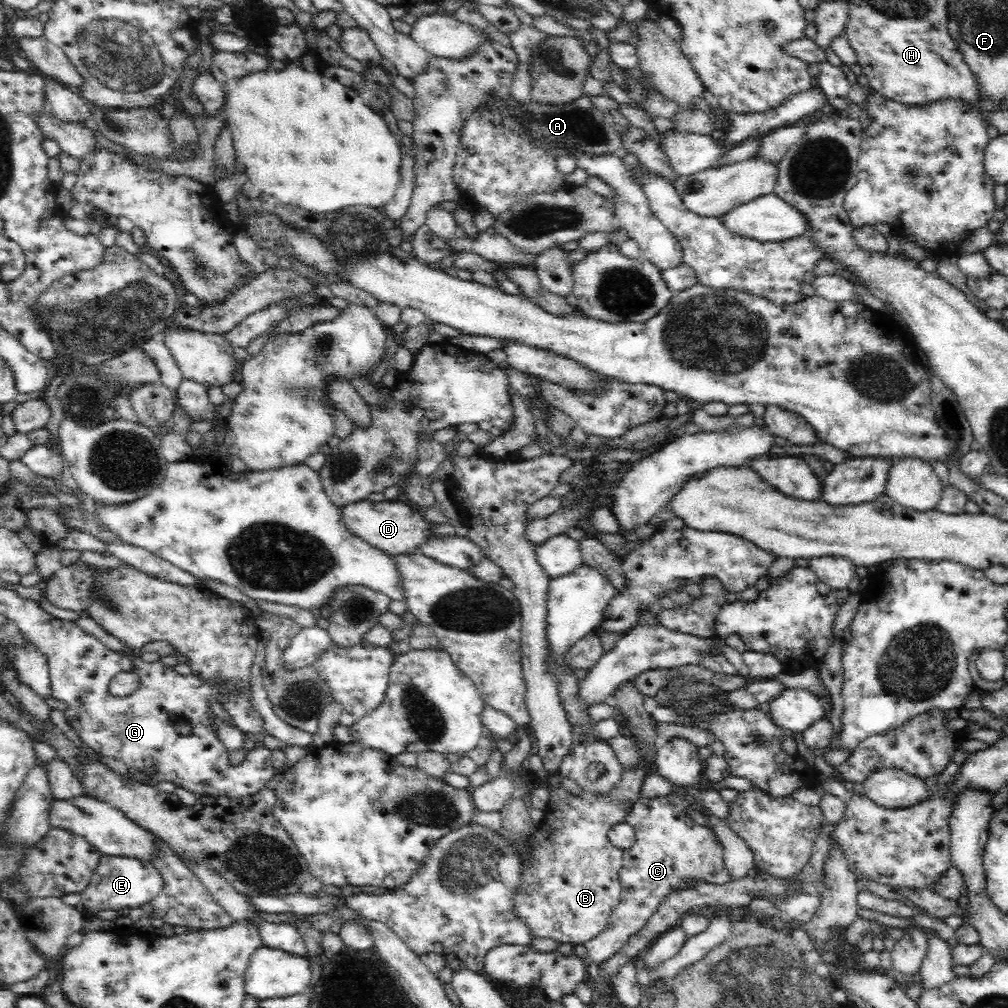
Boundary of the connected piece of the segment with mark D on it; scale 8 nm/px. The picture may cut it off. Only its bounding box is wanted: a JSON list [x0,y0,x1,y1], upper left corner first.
[339,499,436,557]

